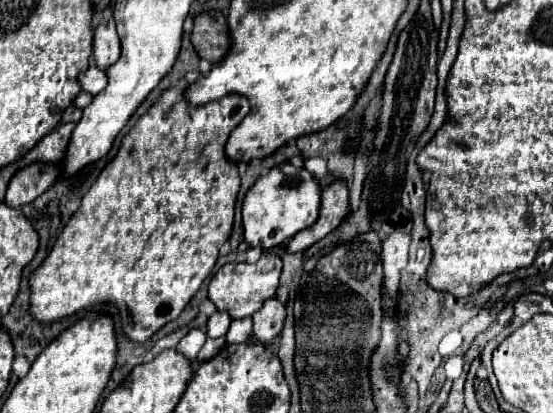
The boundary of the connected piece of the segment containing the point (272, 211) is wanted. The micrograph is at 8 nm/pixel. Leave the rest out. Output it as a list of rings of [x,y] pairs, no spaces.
[[[280,163],[272,167],[266,175],[262,175],[246,193],[242,205],[242,221],[244,221],[244,241],[252,247],[262,245],[264,249],[272,249],[282,245],[286,239],[294,237],[298,231],[314,225],[320,213],[320,183],[314,179],[310,171],[304,167],[294,167],[292,163]]]

